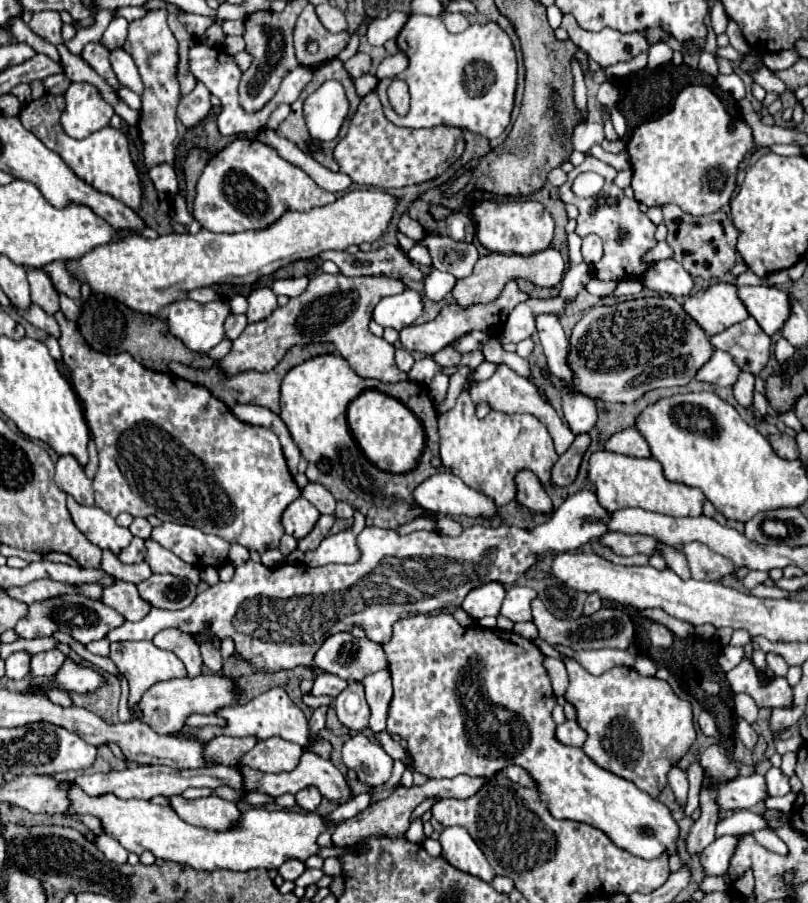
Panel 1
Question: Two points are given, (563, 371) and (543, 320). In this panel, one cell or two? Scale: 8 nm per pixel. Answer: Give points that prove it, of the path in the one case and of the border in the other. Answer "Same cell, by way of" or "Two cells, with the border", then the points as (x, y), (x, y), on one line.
Same cell, by way of (549, 331)

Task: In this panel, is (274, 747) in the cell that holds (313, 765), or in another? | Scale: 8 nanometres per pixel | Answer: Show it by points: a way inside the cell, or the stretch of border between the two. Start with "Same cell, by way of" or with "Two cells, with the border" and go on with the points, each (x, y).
Two cells, with the border (241, 762), (252, 769), (264, 773), (283, 773), (296, 768), (303, 752)

